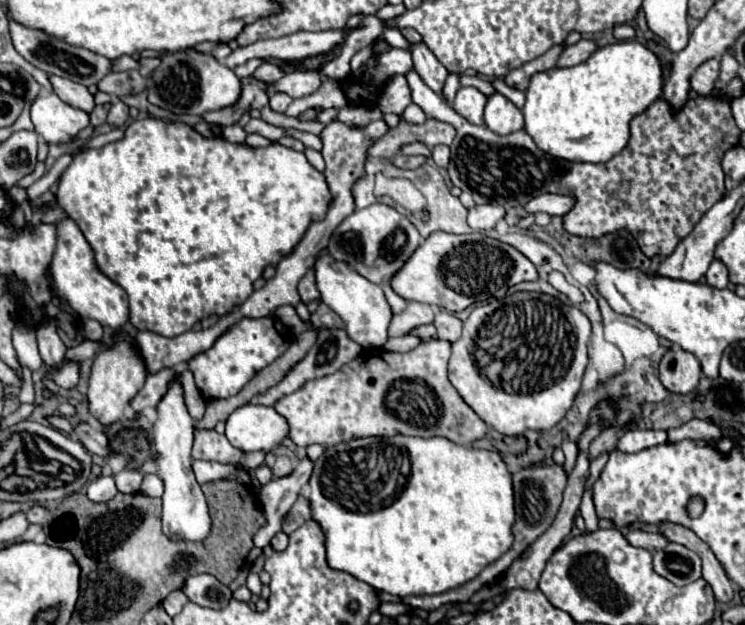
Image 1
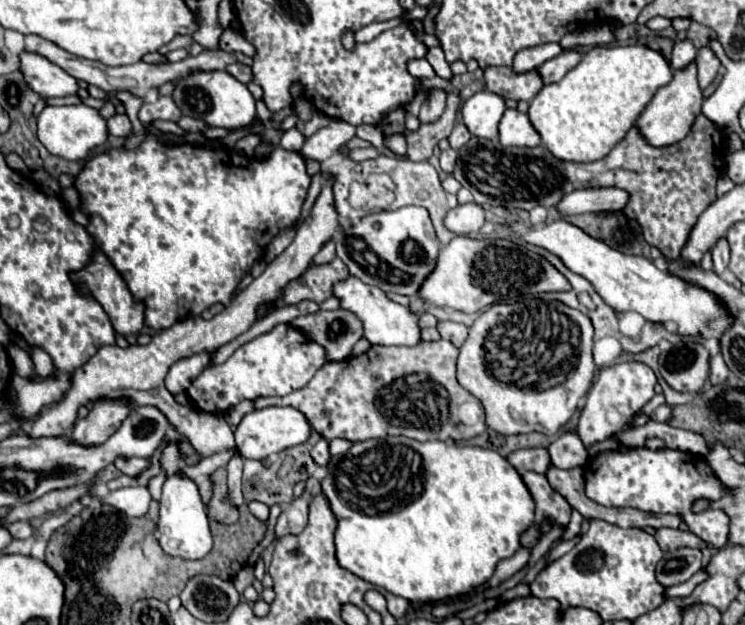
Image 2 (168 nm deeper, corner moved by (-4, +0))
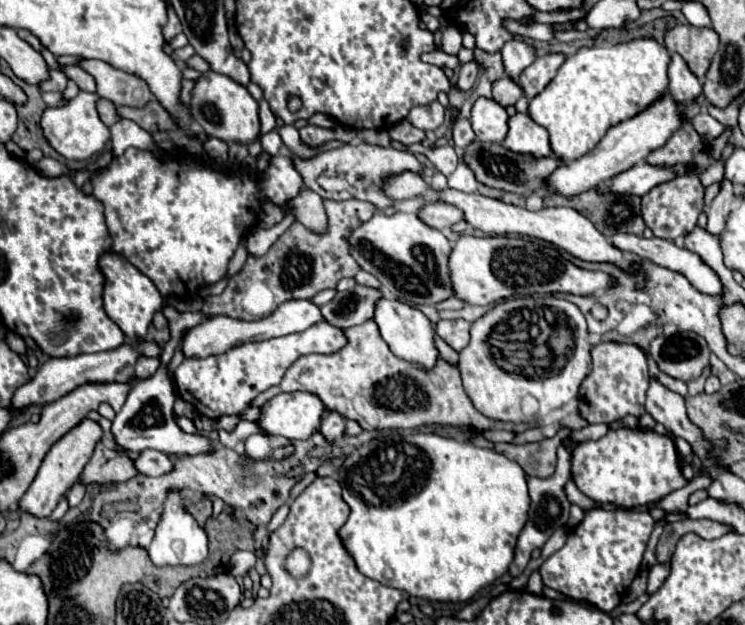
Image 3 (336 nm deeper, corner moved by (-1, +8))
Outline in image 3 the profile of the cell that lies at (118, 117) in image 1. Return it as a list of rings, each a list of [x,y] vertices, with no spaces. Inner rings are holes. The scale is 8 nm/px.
[[[122,118],[114,126],[110,126],[112,132],[112,156],[118,158],[126,152],[126,148],[138,148],[138,150],[156,150],[156,142],[150,132],[142,130],[138,124],[132,124],[132,120]]]

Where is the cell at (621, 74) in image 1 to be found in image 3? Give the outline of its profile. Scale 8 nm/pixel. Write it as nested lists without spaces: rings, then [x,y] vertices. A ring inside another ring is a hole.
[[[638,38],[614,46],[582,48],[566,58],[554,80],[530,100],[530,118],[550,134],[552,150],[564,162],[596,148],[604,132],[634,118],[668,92],[668,50],[652,38]]]

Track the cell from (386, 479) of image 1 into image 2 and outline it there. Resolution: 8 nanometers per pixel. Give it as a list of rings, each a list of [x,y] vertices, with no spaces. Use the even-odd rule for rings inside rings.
[[[387,436],[379,440],[365,440],[355,442],[345,454],[331,456],[327,464],[327,474],[321,480],[323,496],[329,502],[331,512],[337,518],[337,530],[335,530],[335,548],[337,548],[337,562],[341,568],[353,572],[355,576],[363,578],[365,582],[371,582],[377,588],[385,588],[395,596],[401,596],[405,600],[419,600],[419,602],[435,602],[447,596],[459,596],[471,592],[471,588],[487,582],[497,566],[499,560],[513,556],[519,550],[519,534],[531,526],[535,504],[531,500],[531,494],[527,492],[527,486],[521,480],[521,474],[495,450],[487,450],[481,446],[457,446],[453,442],[419,442],[407,436]]]

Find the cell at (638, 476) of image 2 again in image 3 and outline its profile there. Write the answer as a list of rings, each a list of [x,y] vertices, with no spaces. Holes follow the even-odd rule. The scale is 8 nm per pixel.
[[[628,426],[616,430],[610,428],[600,440],[576,444],[572,448],[572,480],[588,498],[618,506],[636,506],[662,500],[666,494],[686,486],[672,440],[654,430]]]

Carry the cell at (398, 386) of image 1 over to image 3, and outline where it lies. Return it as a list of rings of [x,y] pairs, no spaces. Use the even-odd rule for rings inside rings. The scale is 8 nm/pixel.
[[[374,320],[342,330],[346,346],[334,354],[300,356],[284,374],[278,386],[262,392],[252,406],[264,406],[282,392],[312,392],[320,396],[326,408],[344,412],[348,420],[356,420],[364,430],[404,430],[424,424],[472,426],[476,430],[490,428],[490,420],[482,416],[466,396],[460,372],[440,358],[436,368],[426,370],[396,358],[382,340]],[[366,406],[366,410],[364,410]]]

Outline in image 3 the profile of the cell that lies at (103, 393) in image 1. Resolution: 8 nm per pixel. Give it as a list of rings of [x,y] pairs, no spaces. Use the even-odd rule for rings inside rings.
[[[82,420],[68,434],[64,434],[48,450],[48,454],[42,460],[42,466],[40,466],[34,482],[30,484],[26,494],[20,498],[18,510],[26,512],[26,514],[32,514],[36,518],[48,518],[52,514],[52,510],[58,506],[58,502],[66,496],[70,486],[80,478],[84,466],[92,458],[92,452],[94,452],[94,446],[96,446],[98,440],[102,440],[102,428],[100,428],[98,422],[92,422],[92,420]]]

